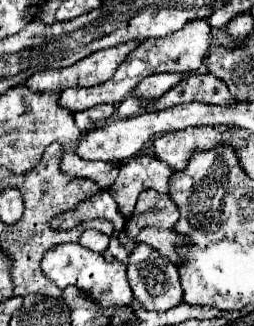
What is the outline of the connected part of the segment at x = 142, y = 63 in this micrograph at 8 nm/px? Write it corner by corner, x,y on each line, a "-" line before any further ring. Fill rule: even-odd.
195,19
195,23
187,23
181,31
175,31
173,35
159,37
159,39
145,39
137,51
129,55
129,59
117,69
115,79
109,79
105,83
99,83
95,87
71,87
65,89
61,95
61,105
71,109
73,113
85,111
89,107
95,107
99,103
121,103
127,99
133,89
149,75
155,73
191,73
197,71
203,61
205,61
205,51
209,51
211,45
211,33
209,33
209,23
205,19

